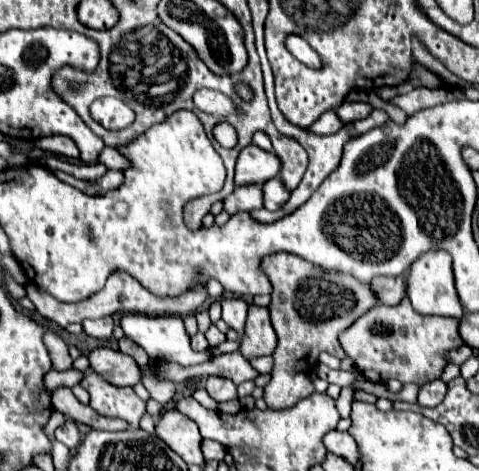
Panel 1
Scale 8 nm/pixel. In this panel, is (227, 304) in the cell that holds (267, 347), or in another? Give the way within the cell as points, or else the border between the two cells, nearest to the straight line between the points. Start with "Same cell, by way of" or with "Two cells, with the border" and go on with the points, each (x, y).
Two cells, with the border (240, 337), (243, 335), (243, 330), (246, 324), (249, 306)

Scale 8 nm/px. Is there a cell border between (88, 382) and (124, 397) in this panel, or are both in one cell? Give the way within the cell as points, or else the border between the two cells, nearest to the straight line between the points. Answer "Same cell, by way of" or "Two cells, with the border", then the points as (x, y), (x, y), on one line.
Same cell, by way of (106, 388)

